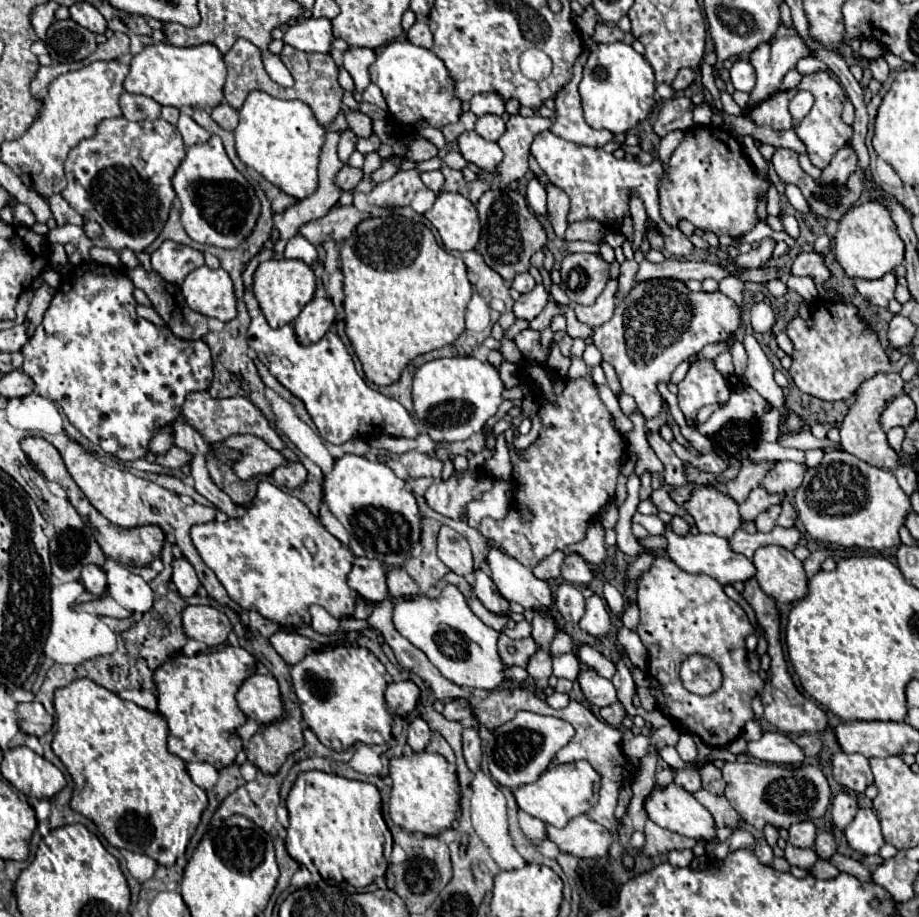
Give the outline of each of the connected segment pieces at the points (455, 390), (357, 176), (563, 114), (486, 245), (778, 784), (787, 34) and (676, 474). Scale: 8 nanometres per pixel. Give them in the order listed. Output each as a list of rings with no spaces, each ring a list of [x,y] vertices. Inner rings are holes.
[[[450,357],[424,363],[416,369],[412,381],[412,403],[418,423],[424,425],[432,441],[454,443],[468,439],[484,427],[502,403],[502,391],[504,383],[490,363],[474,357]],[[458,403],[466,403],[470,411],[460,411]]]
[[[344,165],[338,173],[336,173],[336,179],[334,179],[334,185],[340,189],[340,191],[354,191],[356,185],[360,183],[360,179],[364,177],[362,169],[354,169],[354,167],[348,167]]]
[[[584,50],[577,58],[573,67],[572,81],[560,95],[556,97],[556,117],[552,121],[550,131],[566,141],[572,141],[576,145],[586,145],[586,147],[604,147],[614,139],[614,133],[610,131],[598,131],[592,129],[582,115],[580,107],[579,83],[582,79],[583,67],[589,56],[589,51]]]
[[[512,189],[506,191],[486,191],[476,203],[480,221],[482,221],[482,237],[478,243],[478,253],[484,257],[484,263],[496,271],[506,283],[512,283],[518,273],[530,269],[530,255],[540,251],[546,245],[546,233],[536,215],[530,211],[526,199]]]
[[[726,763],[722,767],[722,775],[726,781],[726,793],[724,797],[730,801],[730,805],[738,811],[738,815],[752,827],[764,829],[766,825],[774,825],[776,829],[784,827],[788,829],[794,823],[802,821],[814,821],[824,817],[828,805],[830,805],[830,787],[824,777],[824,773],[816,765],[800,765],[800,767],[790,767],[790,765],[774,765],[774,763]]]
[[[780,25],[774,39],[770,43],[760,45],[750,55],[750,63],[756,69],[756,85],[750,91],[748,105],[756,107],[774,93],[778,93],[786,71],[794,69],[796,61],[806,55],[812,53],[808,51],[808,47],[804,47],[804,41],[796,35],[796,29]]]
[[[656,433],[650,437],[650,445],[656,453],[656,457],[664,463],[664,479],[670,485],[686,485],[686,473],[684,473],[684,461],[670,449],[670,445]]]

